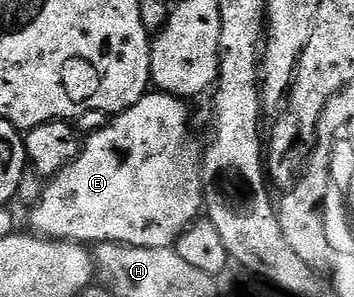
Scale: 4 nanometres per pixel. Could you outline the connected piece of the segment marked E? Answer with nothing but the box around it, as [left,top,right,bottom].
[29,91,203,248]

